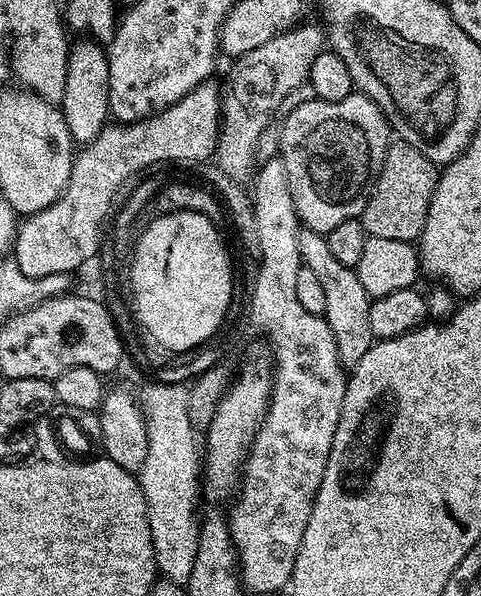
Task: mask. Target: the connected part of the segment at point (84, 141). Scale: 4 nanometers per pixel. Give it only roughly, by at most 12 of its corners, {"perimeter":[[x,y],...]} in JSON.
{"perimeter":[[74,42],[60,109],[87,146],[111,117],[109,56]]}

